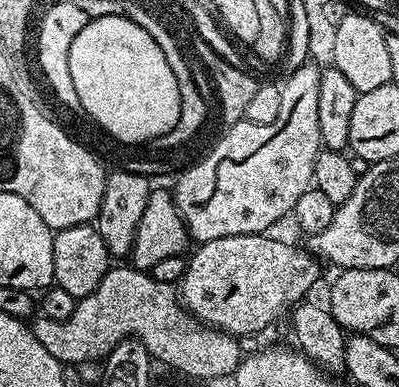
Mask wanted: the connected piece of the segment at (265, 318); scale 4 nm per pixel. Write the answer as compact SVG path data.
M250 233L249 235L229 235L225 239L202 242L195 254L190 254L181 280L181 300L184 309L212 329L229 333L236 339L244 339L250 333L267 329L279 316L299 304L308 296L319 277L320 258L306 248L298 249L287 241L278 241L272 235Z

